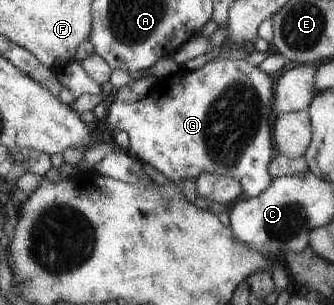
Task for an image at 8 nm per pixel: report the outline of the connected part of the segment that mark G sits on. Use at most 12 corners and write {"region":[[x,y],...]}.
{"region":[[220,58],[107,100],[126,150],[182,183],[271,182],[272,77]]}

